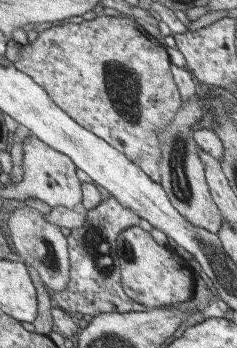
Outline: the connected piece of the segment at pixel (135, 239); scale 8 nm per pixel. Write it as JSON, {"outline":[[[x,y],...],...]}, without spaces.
{"outline":[[[134,225],[118,235],[114,246],[104,241],[103,252],[115,259],[115,269],[120,271],[120,284],[128,298],[143,304],[149,310],[177,303],[185,303],[196,294],[196,274],[188,265],[188,261],[175,253],[167,245],[160,246],[150,231]]]}

